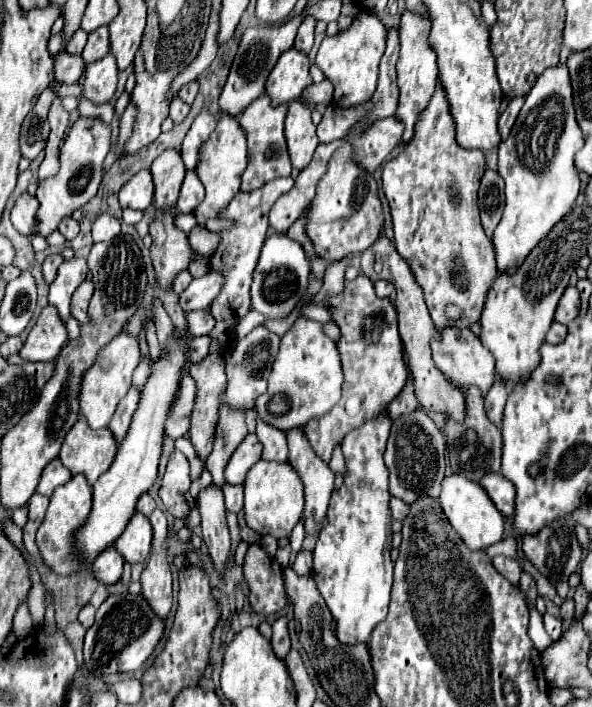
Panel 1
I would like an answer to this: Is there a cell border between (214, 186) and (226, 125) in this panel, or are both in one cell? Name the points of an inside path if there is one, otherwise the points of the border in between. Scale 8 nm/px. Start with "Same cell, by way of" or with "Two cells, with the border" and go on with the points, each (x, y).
Same cell, by way of (220, 181)

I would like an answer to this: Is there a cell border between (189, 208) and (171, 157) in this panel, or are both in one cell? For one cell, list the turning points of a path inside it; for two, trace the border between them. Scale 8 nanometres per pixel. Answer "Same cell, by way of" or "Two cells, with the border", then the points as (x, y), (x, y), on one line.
Two cells, with the border (176, 207), (176, 203), (180, 194), (180, 189), (182, 183), (184, 182), (184, 177), (186, 176), (186, 173), (188, 171)

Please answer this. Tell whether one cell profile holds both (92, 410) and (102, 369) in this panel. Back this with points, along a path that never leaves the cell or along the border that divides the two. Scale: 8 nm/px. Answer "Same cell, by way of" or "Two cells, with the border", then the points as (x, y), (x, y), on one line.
Same cell, by way of (105, 390)

